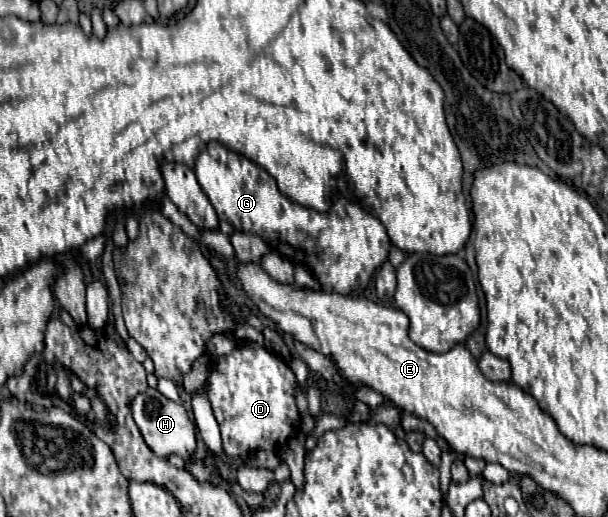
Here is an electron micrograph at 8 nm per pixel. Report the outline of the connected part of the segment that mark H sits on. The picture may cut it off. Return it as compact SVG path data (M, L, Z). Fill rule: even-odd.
M146 389L144 393L136 395L136 401L132 403L132 415L134 421L146 441L146 445L158 455L168 457L172 453L180 455L182 459L190 459L196 449L196 425L188 417L188 411L182 403L174 403L166 399L158 389Z

